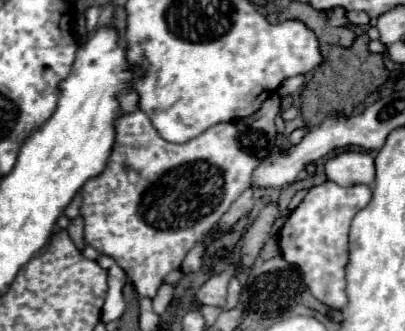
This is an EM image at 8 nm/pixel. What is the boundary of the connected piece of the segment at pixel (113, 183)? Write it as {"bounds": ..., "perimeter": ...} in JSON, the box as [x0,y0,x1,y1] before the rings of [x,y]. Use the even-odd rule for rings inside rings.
{"bounds":[80,111,262,297],"perimeter":[[[134,111],[134,113],[128,113],[128,115],[120,115],[120,117],[116,119],[116,123],[114,123],[114,131],[116,131],[116,139],[114,139],[114,147],[112,147],[112,153],[110,153],[110,157],[108,157],[106,169],[104,169],[100,175],[88,179],[88,181],[84,183],[84,187],[82,187],[82,191],[80,191],[80,193],[82,193],[82,199],[84,199],[84,201],[82,201],[82,209],[80,209],[80,213],[82,213],[82,217],[84,217],[84,225],[86,225],[86,227],[84,227],[84,241],[86,241],[88,245],[92,245],[100,255],[112,257],[112,259],[128,273],[128,279],[134,283],[134,287],[136,287],[136,291],[138,291],[140,297],[154,297],[154,293],[156,293],[156,289],[160,287],[160,283],[164,281],[164,277],[166,277],[170,271],[180,269],[180,265],[182,265],[184,257],[188,255],[188,251],[190,251],[196,243],[200,243],[200,241],[204,239],[204,235],[220,221],[220,217],[224,215],[224,211],[228,211],[228,207],[250,187],[250,183],[252,183],[252,171],[254,171],[262,161],[256,159],[254,155],[244,153],[244,151],[236,145],[236,141],[234,141],[234,125],[232,125],[232,123],[218,123],[218,125],[212,125],[210,129],[206,129],[206,131],[204,131],[202,135],[198,135],[196,139],[176,145],[176,143],[164,141],[164,139],[156,133],[156,129],[152,127],[150,119],[148,119],[142,111]]]}

